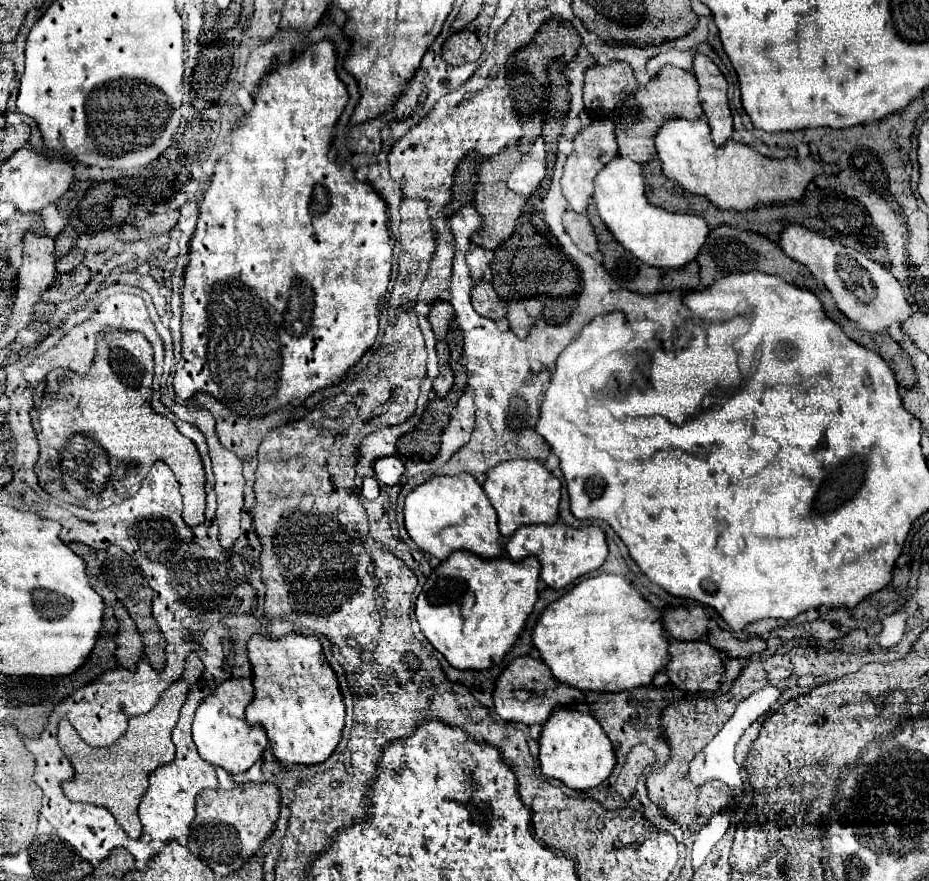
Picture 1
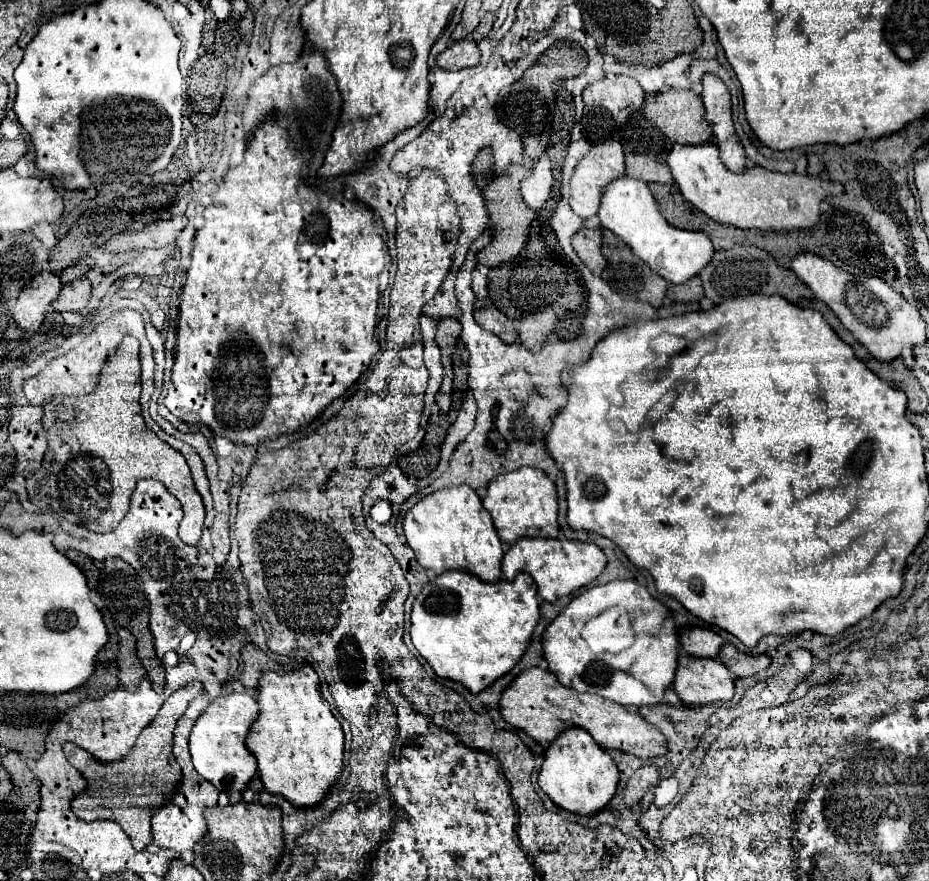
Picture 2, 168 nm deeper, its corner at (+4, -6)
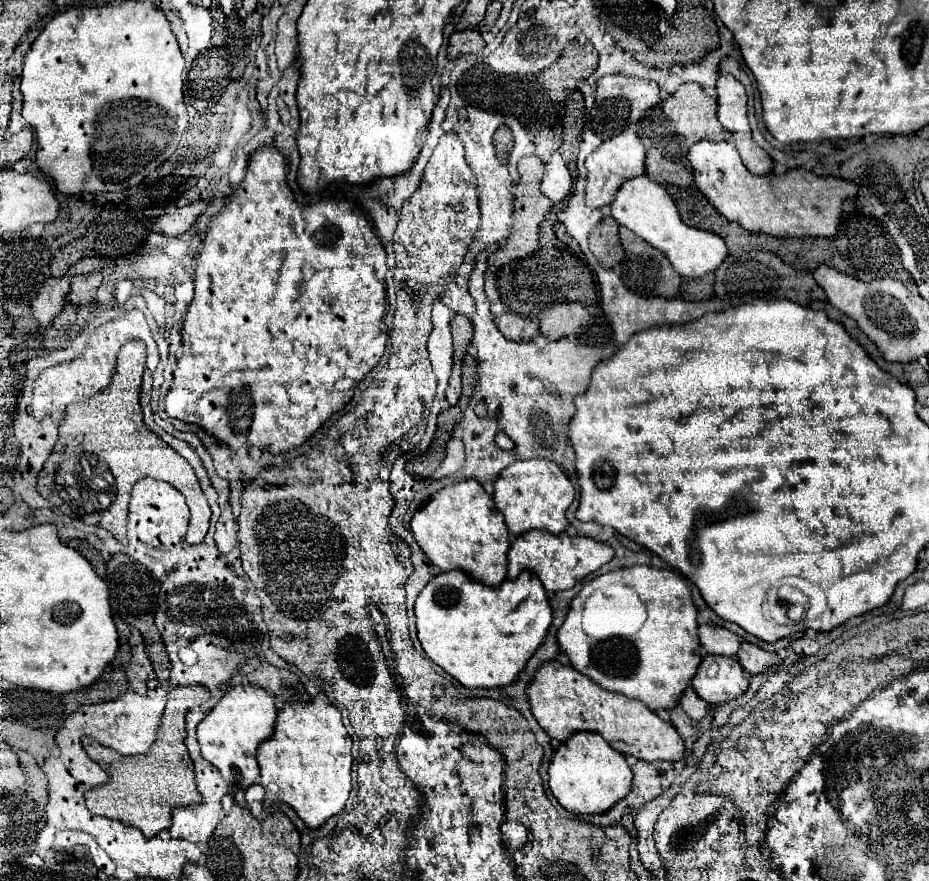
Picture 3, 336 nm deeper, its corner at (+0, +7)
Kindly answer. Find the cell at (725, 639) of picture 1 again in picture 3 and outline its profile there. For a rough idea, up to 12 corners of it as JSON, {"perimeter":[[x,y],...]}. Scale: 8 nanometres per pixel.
{"perimeter":[[743,643],[737,661],[751,675],[781,663],[779,655]]}

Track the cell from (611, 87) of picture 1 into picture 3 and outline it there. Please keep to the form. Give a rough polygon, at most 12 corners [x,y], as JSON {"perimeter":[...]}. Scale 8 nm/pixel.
{"perimeter":[[597,81],[593,131],[611,139],[661,103],[655,81]]}

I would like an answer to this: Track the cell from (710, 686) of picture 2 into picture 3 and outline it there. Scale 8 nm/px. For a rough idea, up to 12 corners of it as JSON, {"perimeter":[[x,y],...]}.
{"perimeter":[[705,655],[691,685],[721,705],[743,695],[749,677],[735,657]]}

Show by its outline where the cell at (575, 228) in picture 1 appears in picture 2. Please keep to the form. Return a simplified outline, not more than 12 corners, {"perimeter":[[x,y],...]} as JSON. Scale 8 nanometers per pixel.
{"perimeter":[[583,228],[573,236],[573,250],[585,266],[601,274],[607,260],[595,230]]}

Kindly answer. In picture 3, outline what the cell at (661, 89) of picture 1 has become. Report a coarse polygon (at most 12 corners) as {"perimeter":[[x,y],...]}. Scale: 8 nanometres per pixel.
{"perimeter":[[685,83],[643,127],[647,177],[689,187],[689,147],[729,141],[717,101]]}

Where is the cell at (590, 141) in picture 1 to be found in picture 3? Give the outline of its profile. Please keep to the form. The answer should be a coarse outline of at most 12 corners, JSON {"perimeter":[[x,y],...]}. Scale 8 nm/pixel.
{"perimeter":[[631,131],[585,161],[587,205],[611,205],[621,181],[645,175],[645,147]]}

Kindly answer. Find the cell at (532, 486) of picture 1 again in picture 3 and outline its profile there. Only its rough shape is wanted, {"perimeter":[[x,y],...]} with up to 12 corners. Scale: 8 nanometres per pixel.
{"perimeter":[[515,461],[493,493],[511,535],[567,529],[575,489],[557,463]]}

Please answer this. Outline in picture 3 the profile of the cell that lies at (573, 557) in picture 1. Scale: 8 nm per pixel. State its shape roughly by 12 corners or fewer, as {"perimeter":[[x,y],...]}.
{"perimeter":[[527,531],[507,579],[531,569],[547,591],[571,589],[611,559],[591,537]]}

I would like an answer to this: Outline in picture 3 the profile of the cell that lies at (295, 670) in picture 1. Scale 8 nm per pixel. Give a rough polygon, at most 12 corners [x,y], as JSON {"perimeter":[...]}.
{"perimeter":[[325,693],[295,697],[257,751],[263,807],[311,829],[345,809],[351,737]]}

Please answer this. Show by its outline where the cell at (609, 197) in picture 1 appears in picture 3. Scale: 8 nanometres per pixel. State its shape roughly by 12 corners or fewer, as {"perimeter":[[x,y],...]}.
{"perimeter":[[647,175],[621,185],[611,215],[701,279],[729,255],[719,235],[687,227]]}

